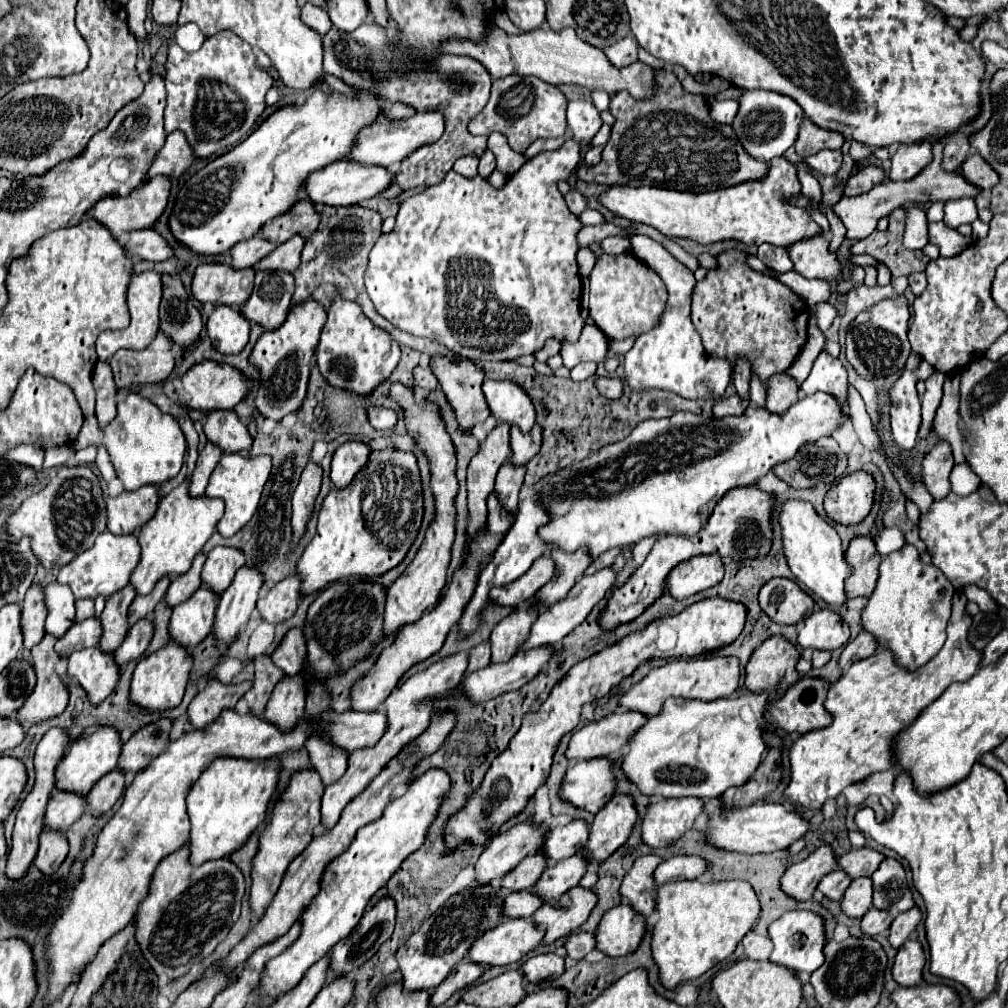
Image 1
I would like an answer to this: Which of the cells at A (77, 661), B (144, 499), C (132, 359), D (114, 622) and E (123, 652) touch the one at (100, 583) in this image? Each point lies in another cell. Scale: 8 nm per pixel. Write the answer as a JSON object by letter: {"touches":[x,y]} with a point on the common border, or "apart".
{"A":"apart","B":{"touches":[119,534]},"C":"apart","D":{"touches":[118,590]},"E":"apart"}

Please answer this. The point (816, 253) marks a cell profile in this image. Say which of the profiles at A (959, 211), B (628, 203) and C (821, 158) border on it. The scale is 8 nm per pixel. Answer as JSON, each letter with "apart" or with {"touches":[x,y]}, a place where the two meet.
{"A":"apart","B":{"touches":[803,239]},"C":"apart"}

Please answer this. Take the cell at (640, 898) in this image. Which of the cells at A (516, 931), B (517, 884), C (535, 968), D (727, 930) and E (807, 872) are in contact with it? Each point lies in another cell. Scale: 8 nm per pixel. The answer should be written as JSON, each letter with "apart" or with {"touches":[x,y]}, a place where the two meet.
{"A":"apart","B":"apart","C":"apart","D":{"touches":[654,898]},"E":"apart"}

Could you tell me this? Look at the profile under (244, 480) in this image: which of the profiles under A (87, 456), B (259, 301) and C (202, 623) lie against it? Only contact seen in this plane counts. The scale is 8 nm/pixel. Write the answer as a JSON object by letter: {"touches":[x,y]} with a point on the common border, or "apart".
{"A":"apart","B":"apart","C":"apart"}

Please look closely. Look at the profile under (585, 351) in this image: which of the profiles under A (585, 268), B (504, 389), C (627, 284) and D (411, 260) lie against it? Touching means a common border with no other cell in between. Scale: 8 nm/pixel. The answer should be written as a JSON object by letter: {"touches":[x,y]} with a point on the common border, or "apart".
{"A":"apart","B":"apart","C":{"touches":[602,331]},"D":{"touches":[578,339]}}

